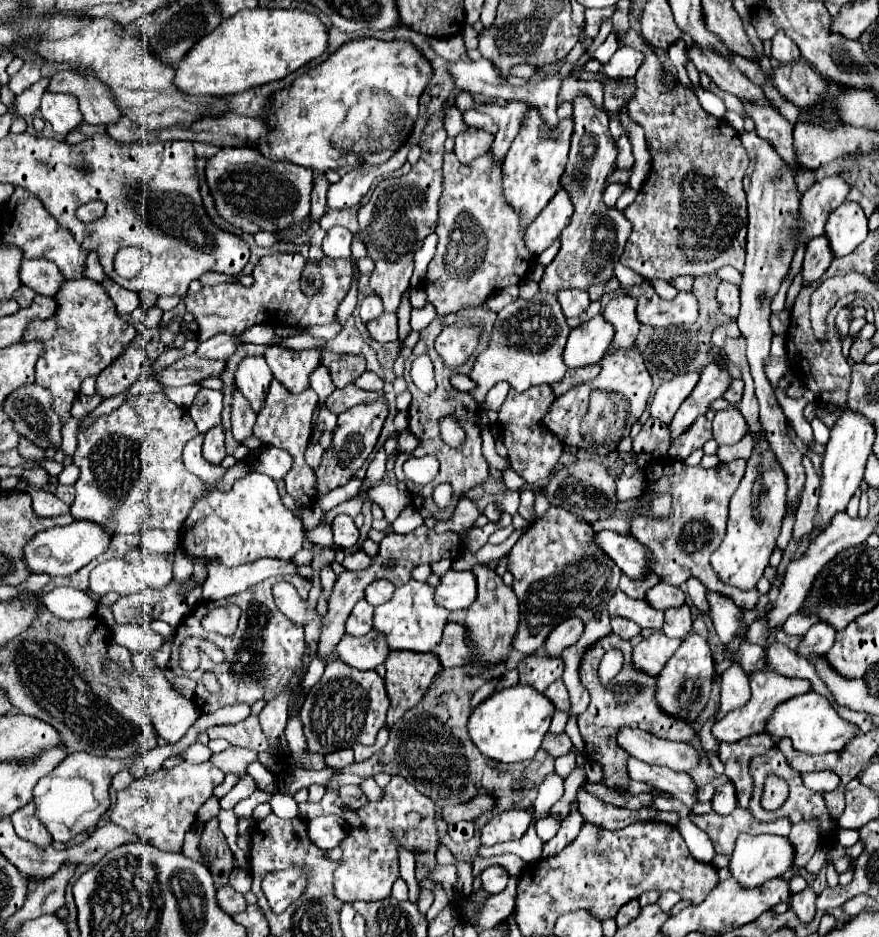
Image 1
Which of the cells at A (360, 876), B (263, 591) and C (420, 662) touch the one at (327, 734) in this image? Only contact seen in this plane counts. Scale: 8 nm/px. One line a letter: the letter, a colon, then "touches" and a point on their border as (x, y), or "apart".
A: apart
B: touches (302, 703)
C: touches (387, 697)

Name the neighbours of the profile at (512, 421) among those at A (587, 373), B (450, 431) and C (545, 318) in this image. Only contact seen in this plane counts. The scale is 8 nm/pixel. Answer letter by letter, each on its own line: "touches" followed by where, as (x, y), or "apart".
A: touches (552, 391)
B: apart
C: touches (530, 387)

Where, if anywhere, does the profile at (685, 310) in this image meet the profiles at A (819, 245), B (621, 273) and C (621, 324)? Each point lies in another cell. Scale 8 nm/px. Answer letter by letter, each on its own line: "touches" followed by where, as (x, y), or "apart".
A: apart
B: touches (635, 286)
C: touches (636, 305)

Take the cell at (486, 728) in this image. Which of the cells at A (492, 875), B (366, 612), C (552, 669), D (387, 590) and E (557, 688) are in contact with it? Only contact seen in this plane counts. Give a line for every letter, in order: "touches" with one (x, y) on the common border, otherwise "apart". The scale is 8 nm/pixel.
A: apart
B: apart
C: touches (533, 687)
D: apart
E: touches (550, 700)

